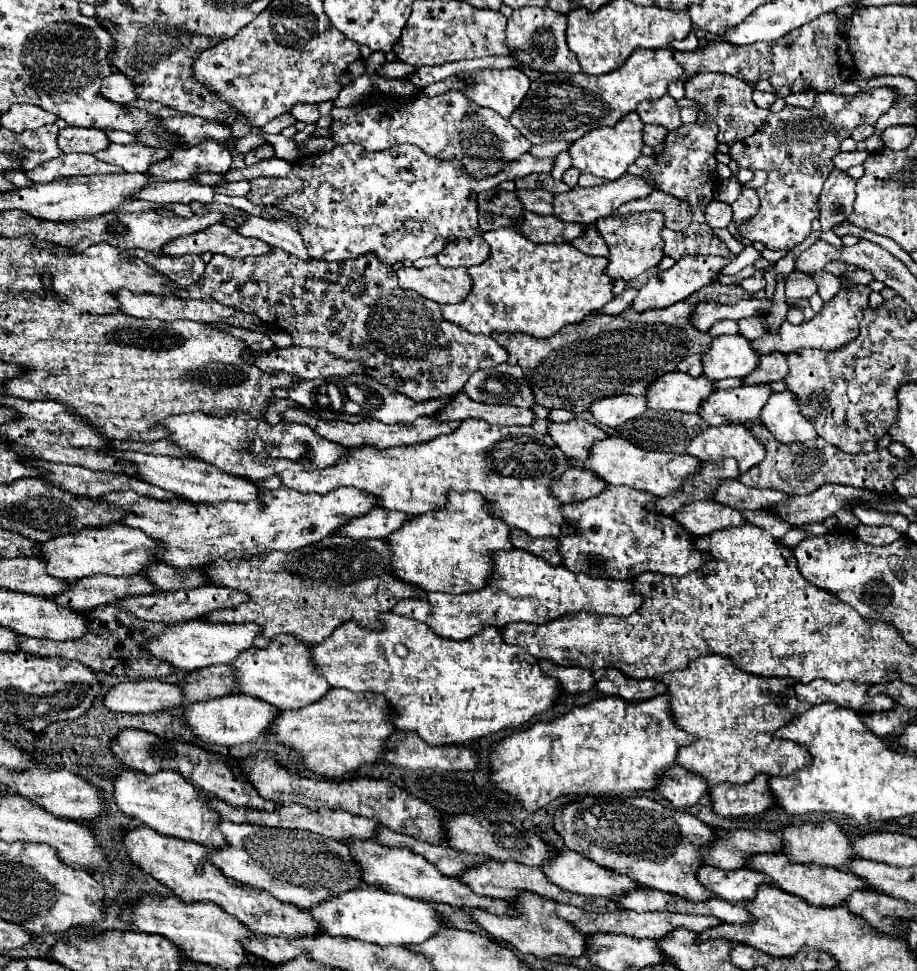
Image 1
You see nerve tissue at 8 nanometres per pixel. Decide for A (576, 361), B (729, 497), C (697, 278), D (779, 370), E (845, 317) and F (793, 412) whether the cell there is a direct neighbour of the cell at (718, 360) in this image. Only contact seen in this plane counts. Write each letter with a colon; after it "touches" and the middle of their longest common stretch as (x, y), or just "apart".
A: touches (709, 346)
B: apart
C: apart
D: touches (754, 368)
E: touches (753, 348)
F: apart

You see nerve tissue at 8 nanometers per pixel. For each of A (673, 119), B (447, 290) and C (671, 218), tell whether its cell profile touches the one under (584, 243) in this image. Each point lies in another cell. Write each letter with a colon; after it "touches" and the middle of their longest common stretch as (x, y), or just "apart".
A: apart
B: apart
C: apart

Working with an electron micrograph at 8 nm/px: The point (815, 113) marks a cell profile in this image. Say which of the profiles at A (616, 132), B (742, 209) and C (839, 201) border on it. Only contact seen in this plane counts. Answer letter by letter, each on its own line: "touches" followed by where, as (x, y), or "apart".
A: apart
B: touches (757, 209)
C: touches (820, 192)

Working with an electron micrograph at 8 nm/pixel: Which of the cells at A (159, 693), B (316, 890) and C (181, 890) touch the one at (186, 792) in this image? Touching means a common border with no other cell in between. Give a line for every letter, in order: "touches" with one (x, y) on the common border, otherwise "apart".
A: apart
B: touches (222, 835)
C: touches (174, 836)

